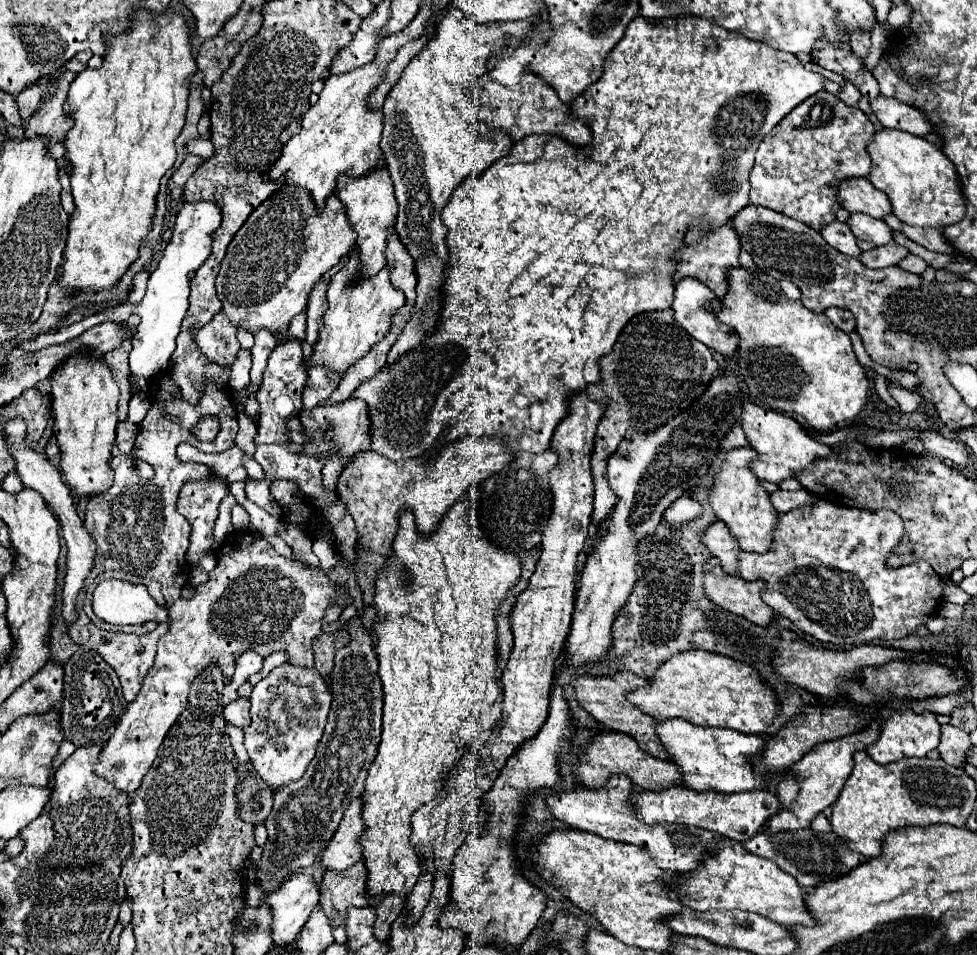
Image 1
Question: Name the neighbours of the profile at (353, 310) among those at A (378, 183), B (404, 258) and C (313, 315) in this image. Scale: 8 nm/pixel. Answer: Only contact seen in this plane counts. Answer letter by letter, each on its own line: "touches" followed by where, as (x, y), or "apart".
A: touches (358, 268)
B: touches (394, 286)
C: touches (322, 315)

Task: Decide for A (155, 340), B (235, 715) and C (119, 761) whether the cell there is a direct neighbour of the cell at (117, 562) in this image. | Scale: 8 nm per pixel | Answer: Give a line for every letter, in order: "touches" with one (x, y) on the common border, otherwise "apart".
A: touches (157, 373)
B: apart
C: touches (173, 603)

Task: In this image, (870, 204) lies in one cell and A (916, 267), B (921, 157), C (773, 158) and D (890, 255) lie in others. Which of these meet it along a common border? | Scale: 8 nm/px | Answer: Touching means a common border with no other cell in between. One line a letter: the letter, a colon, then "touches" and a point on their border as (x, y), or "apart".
A: apart
B: touches (881, 191)
C: touches (838, 184)
D: apart

